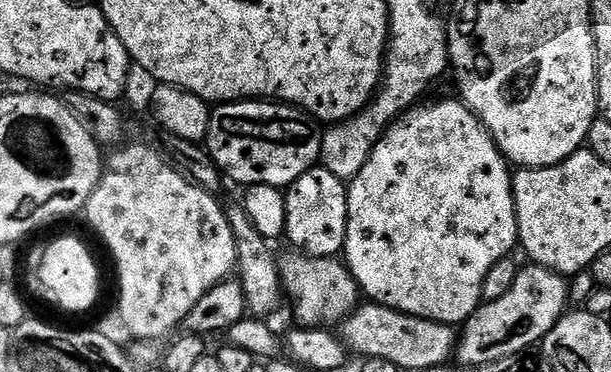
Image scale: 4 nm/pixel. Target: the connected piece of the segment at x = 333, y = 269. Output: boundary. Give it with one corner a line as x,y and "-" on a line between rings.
295,253
287,264
282,264
281,283
285,291
287,287
288,293
295,298
295,315
307,329
323,329
329,325
326,323
342,324
361,303
359,285
351,270
346,262
335,257

